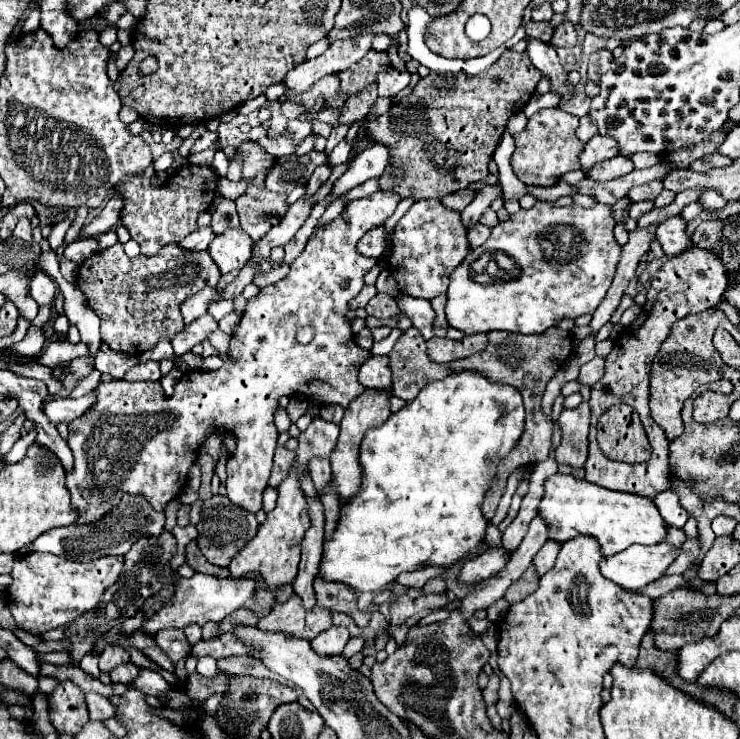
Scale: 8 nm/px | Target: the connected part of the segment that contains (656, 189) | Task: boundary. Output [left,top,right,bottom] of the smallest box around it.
[628,180,664,202]

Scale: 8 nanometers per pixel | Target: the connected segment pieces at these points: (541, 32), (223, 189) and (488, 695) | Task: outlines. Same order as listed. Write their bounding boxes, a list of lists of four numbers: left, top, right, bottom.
[[524,22,554,42],[218,177,246,200],[482,674,498,704]]

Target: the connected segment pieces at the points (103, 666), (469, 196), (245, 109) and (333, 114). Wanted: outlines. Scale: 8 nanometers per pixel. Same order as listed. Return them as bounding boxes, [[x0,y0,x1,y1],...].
[[100,644,128,672],[441,188,475,212],[238,94,266,114],[313,108,340,127]]

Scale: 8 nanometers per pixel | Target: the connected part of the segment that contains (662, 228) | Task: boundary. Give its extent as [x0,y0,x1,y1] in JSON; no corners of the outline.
[656,216,692,256]

